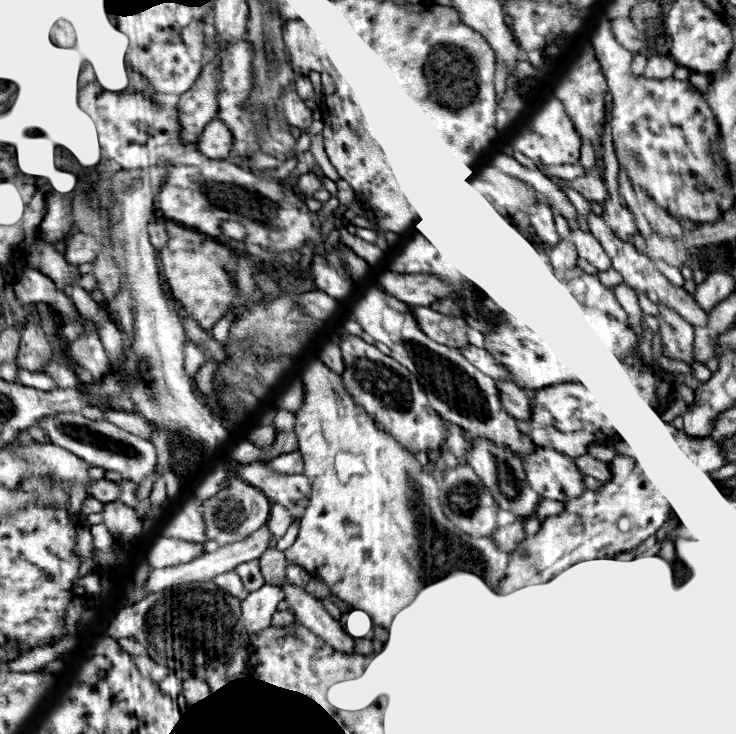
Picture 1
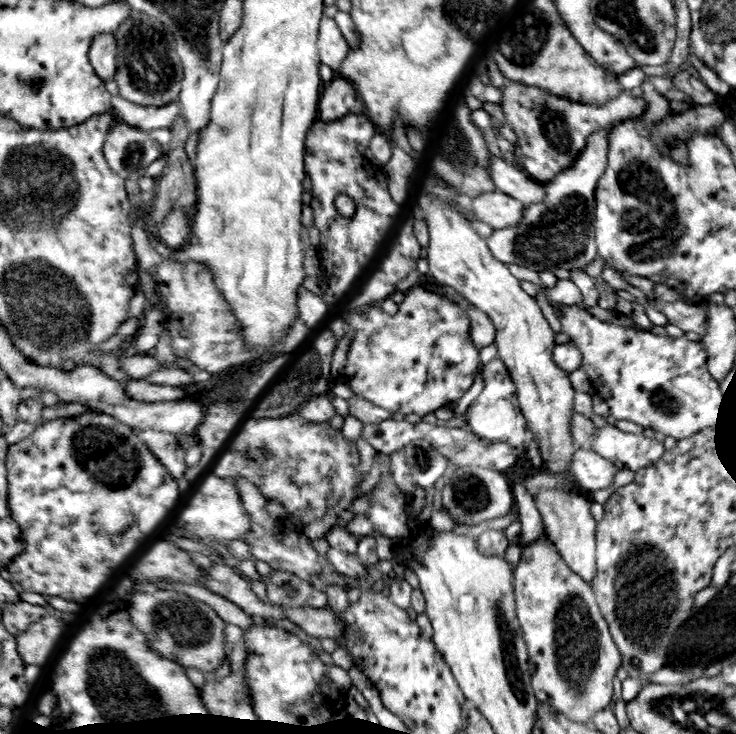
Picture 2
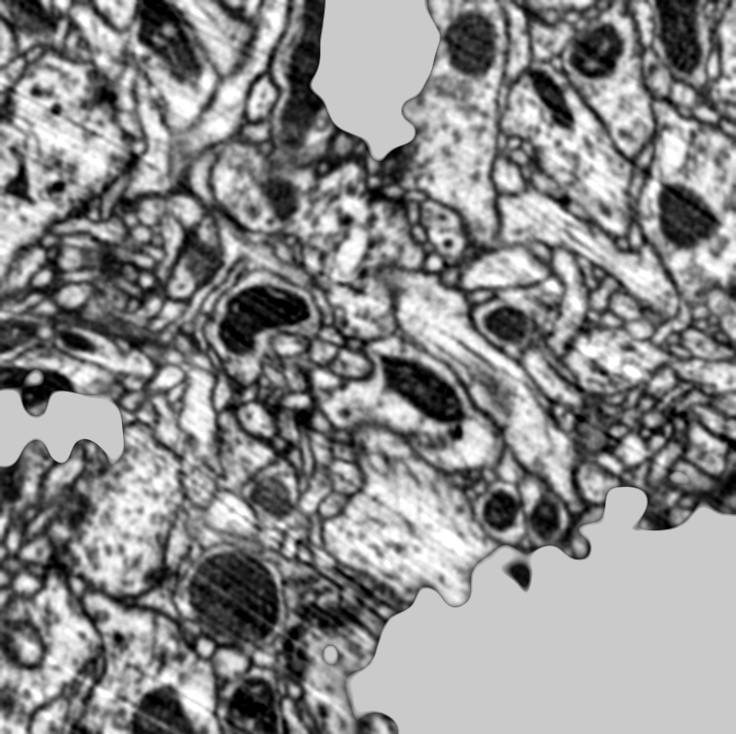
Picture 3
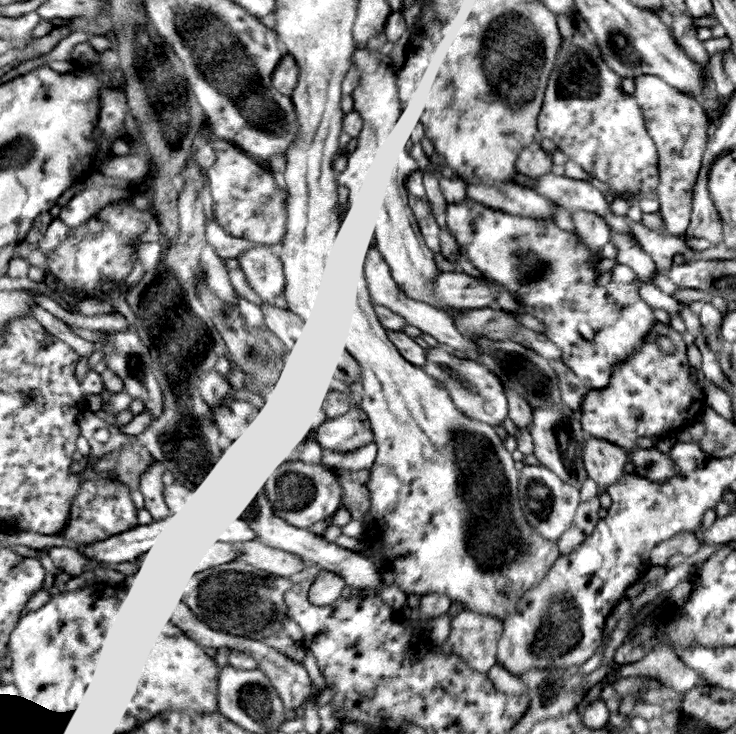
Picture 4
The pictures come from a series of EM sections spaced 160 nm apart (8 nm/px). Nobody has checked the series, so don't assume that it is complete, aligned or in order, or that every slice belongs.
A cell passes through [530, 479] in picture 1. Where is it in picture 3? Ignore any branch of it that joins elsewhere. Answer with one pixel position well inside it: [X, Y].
[596, 487]

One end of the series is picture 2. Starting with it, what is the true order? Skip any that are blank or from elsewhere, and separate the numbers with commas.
2, 3, 1, 4

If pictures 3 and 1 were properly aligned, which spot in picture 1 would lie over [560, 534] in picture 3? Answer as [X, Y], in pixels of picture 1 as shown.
[525, 527]

